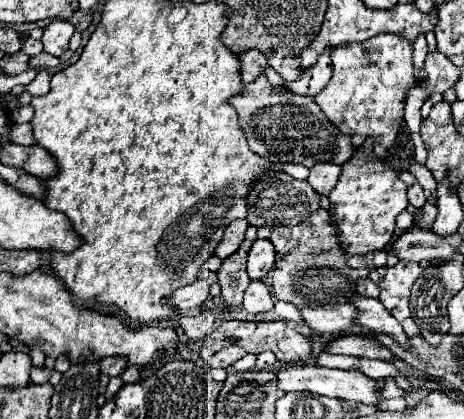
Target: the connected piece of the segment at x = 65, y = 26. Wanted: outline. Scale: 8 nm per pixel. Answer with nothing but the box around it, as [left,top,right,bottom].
[43,22,75,56]

